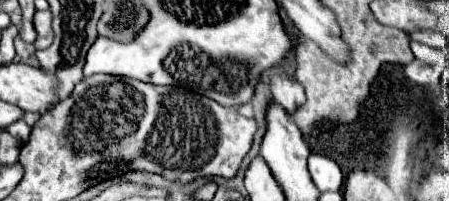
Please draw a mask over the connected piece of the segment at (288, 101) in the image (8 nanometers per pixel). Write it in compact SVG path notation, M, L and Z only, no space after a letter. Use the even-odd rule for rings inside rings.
M271 77L271 93L273 93L275 103L281 105L289 117L295 113L295 107L303 105L303 99L305 99L303 85L297 83L295 79Z

